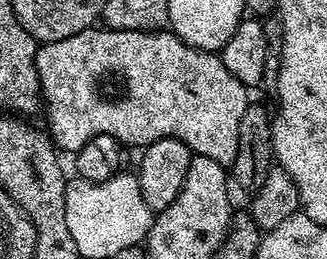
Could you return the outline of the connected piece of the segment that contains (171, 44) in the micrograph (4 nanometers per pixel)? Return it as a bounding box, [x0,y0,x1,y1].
[36,25,248,165]

